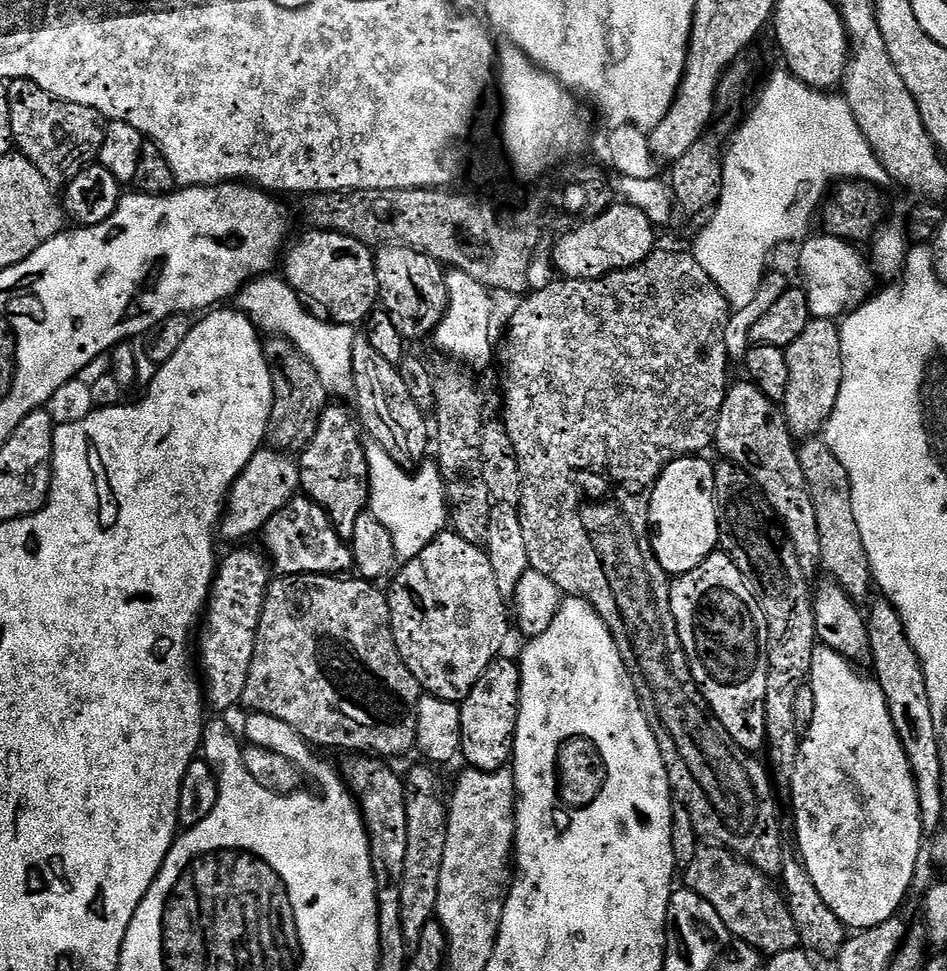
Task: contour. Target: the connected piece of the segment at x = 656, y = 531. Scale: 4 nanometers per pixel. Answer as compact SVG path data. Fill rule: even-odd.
M703 455L679 456L662 470L656 479L656 485L648 507L648 522L652 534L652 549L669 577L685 576L705 560L711 552L717 551L722 540L720 515L716 509L716 468Z

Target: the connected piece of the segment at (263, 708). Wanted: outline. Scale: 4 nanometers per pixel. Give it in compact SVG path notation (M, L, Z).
M310 576L300 589L280 588L271 593L266 600L266 611L263 613L262 634L255 638L254 658L250 670L247 672L246 687L243 690L241 705L248 707L249 711L270 715L288 724L298 735L303 737L309 745L326 748L346 750L345 752L359 752L377 755L381 758L393 758L400 756L416 745L417 738L417 706L420 704L422 689L410 668L402 661L398 654L397 644L392 633L392 619L390 618L390 606L388 597L371 580L359 578L345 578L339 576Z

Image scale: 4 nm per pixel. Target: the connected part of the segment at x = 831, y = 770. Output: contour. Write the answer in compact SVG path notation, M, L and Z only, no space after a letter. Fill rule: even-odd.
M823 646L813 650L813 664L810 683L814 690L814 718L808 723L800 741L800 753L796 759L796 769L792 775L790 791L792 791L792 816L796 819L796 844L798 856L803 861L814 886L817 887L822 899L830 906L841 922L852 930L877 928L882 922L893 919L893 916L904 904L908 891L912 888L912 879L916 876L916 863L920 860L920 843L926 839L922 826L920 807L918 806L918 790L916 779L910 768L906 750L898 738L898 730L894 730L894 722L890 718L890 710L886 698L880 689L880 683L871 675L863 676L861 669L851 664L842 654Z

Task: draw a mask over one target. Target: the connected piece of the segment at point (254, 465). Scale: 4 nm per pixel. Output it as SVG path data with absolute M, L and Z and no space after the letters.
M261 447L232 484L224 515L218 525L219 539L244 540L255 532L257 535L275 512L287 506L291 500L297 499L300 491L300 469L297 461L279 450Z

